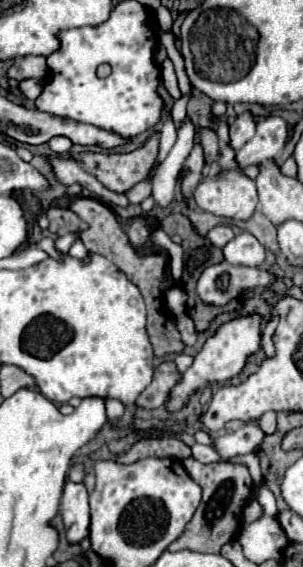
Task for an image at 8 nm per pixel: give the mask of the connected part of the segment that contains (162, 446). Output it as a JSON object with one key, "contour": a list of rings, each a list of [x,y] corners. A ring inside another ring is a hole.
{"contour":[[[141,439],[127,453],[117,455],[117,463],[129,465],[143,457],[175,457],[185,459],[191,455],[191,449],[179,439]]]}

